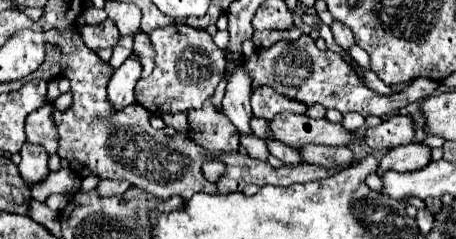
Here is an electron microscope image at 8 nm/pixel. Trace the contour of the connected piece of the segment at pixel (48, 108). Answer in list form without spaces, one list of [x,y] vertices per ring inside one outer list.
[[[46,102],[42,108],[32,112],[26,120],[26,136],[32,144],[42,144],[48,154],[54,154],[58,148],[58,132],[52,120],[52,104]]]

